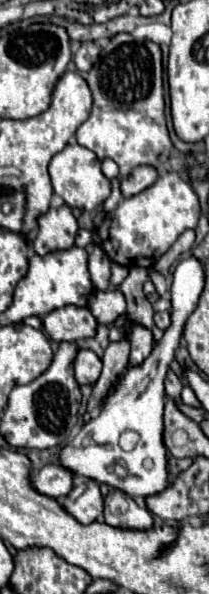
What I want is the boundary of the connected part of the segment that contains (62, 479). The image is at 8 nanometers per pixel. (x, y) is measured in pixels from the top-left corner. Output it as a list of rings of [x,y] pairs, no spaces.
[[[47,464],[31,478],[33,486],[51,498],[63,498],[73,490],[73,472],[59,464]]]

